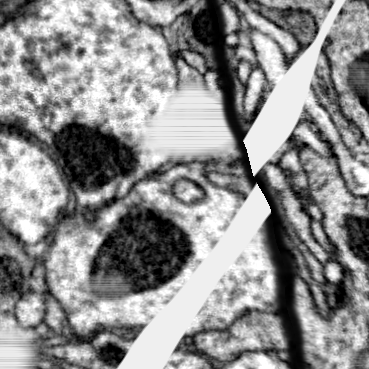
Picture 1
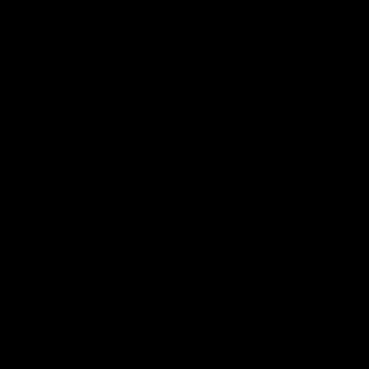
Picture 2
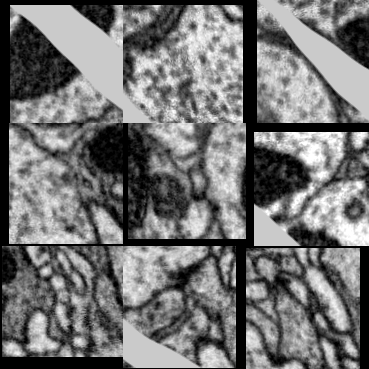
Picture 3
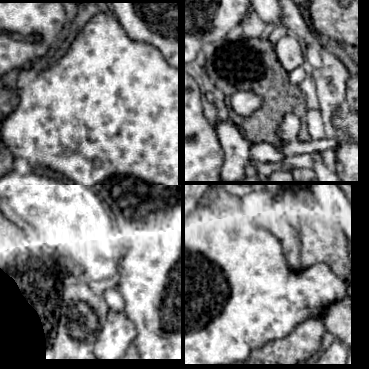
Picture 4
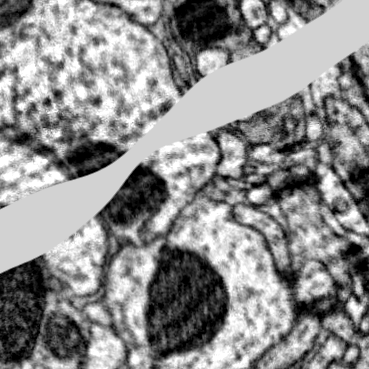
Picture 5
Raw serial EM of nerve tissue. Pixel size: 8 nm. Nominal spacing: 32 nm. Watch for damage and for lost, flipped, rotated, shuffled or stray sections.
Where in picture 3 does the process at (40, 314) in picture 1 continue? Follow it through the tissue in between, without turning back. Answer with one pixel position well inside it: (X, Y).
(199, 215)

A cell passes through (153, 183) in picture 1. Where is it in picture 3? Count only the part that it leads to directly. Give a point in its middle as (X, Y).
(38, 64)

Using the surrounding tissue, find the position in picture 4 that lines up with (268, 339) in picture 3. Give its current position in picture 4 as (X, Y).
(288, 246)

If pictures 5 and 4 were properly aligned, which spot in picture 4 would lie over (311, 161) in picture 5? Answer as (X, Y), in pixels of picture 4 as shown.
(314, 164)

